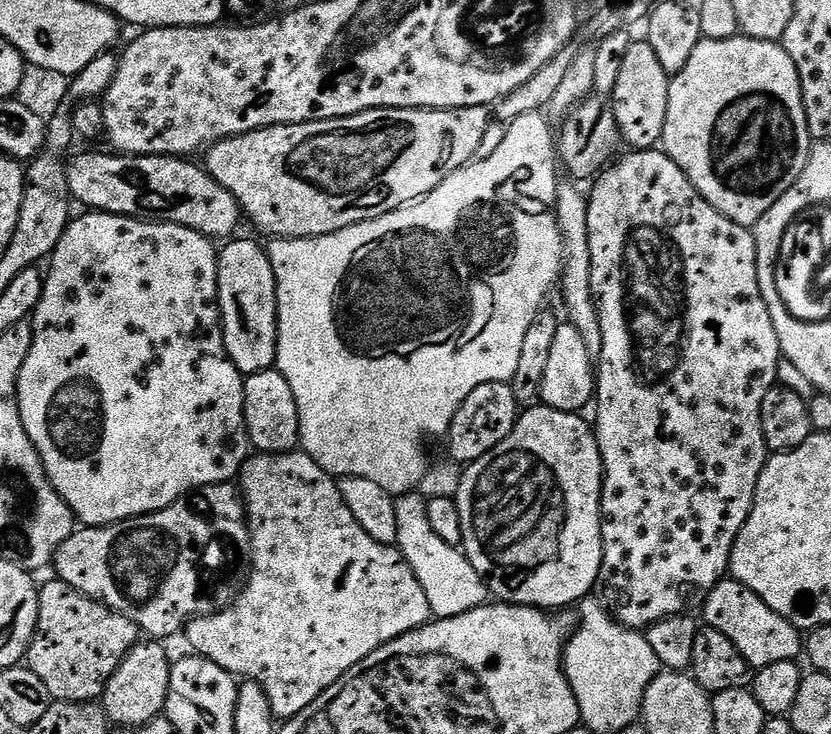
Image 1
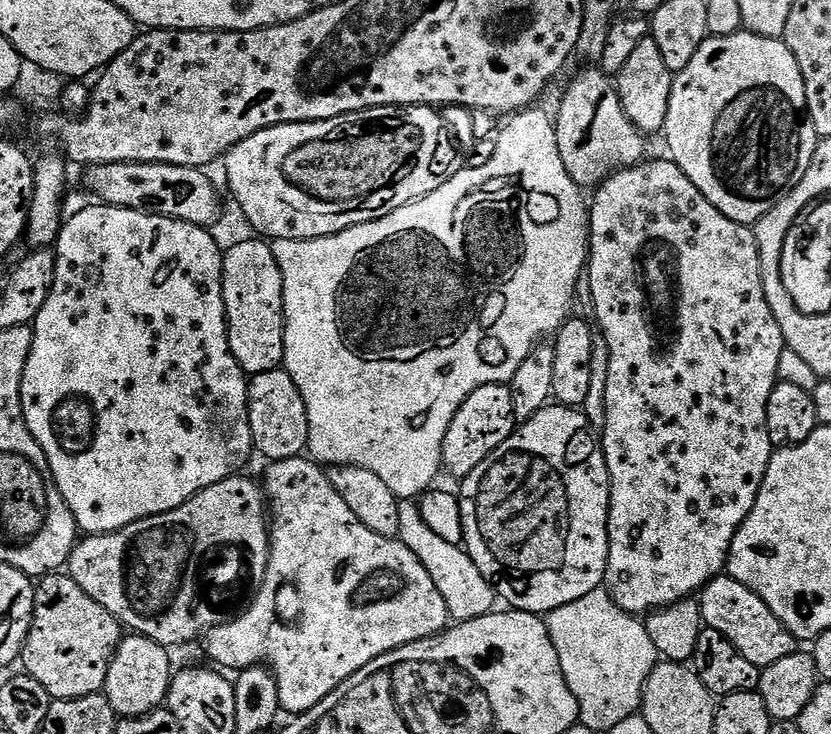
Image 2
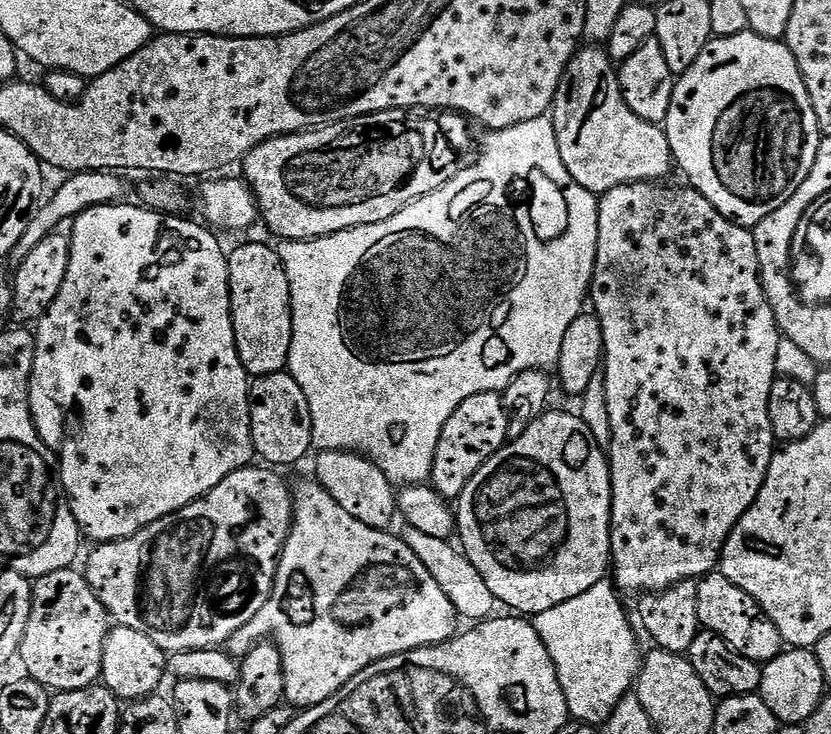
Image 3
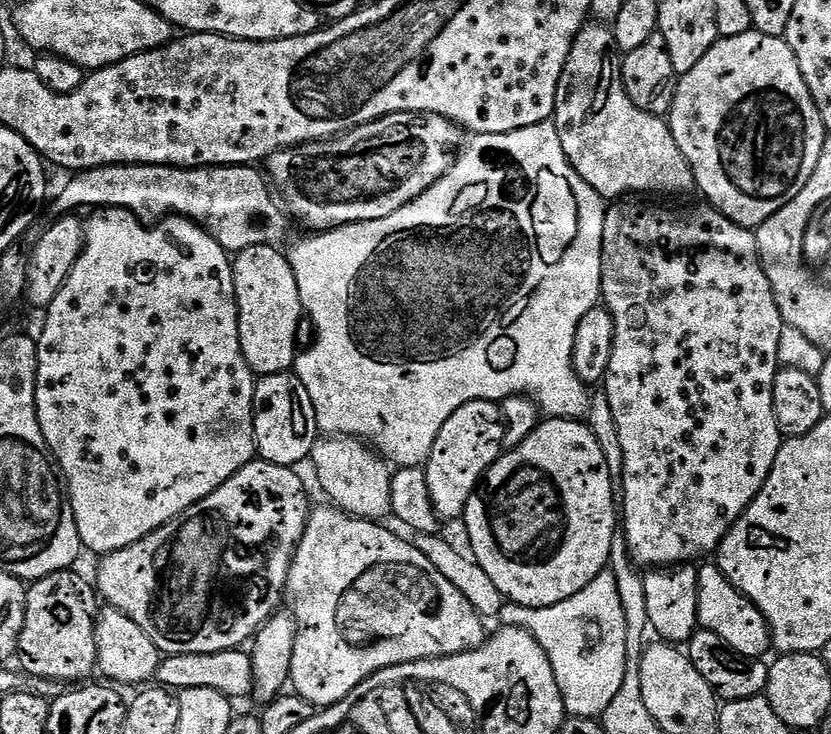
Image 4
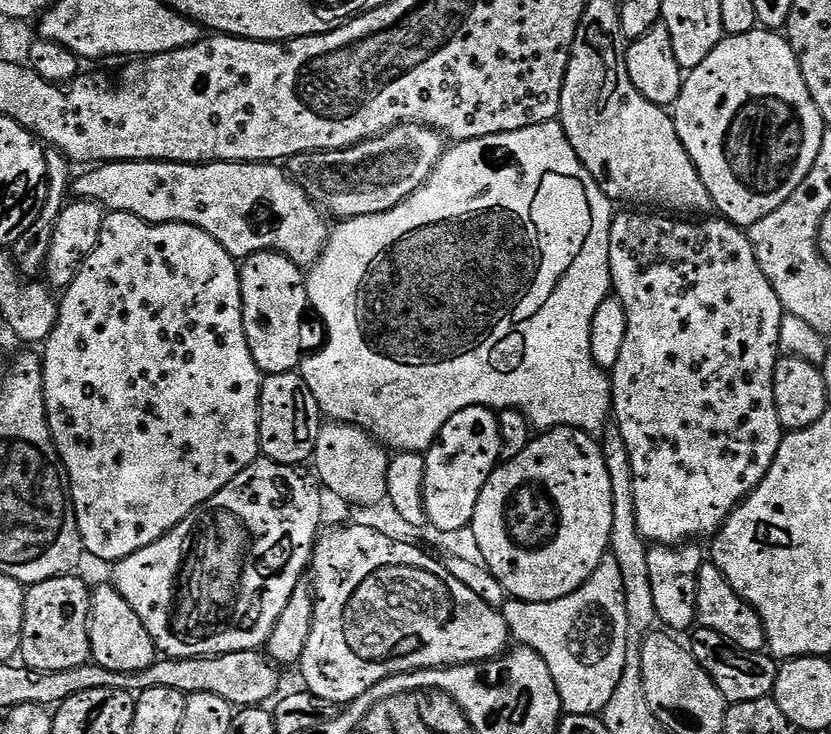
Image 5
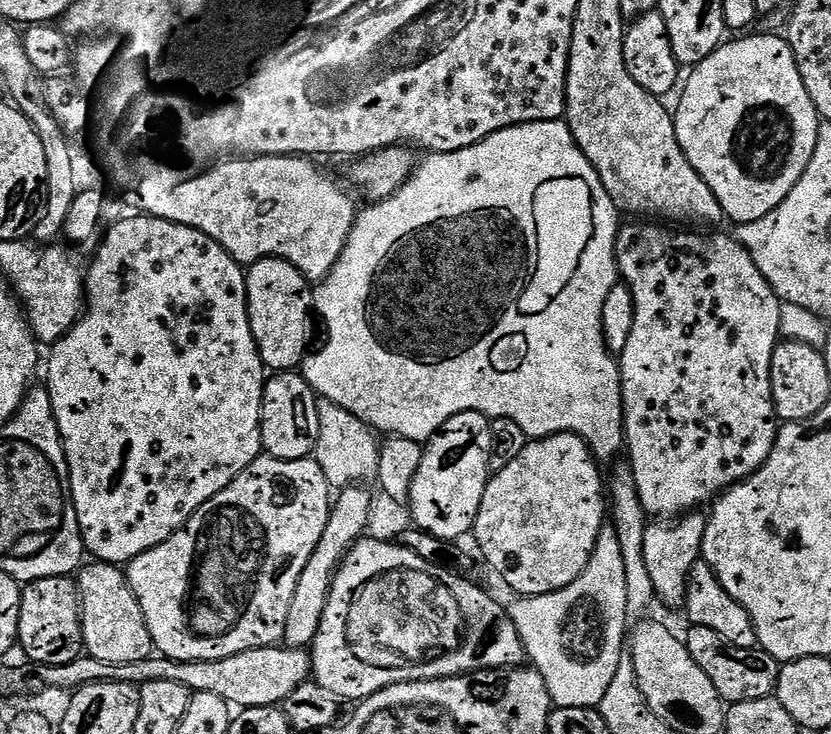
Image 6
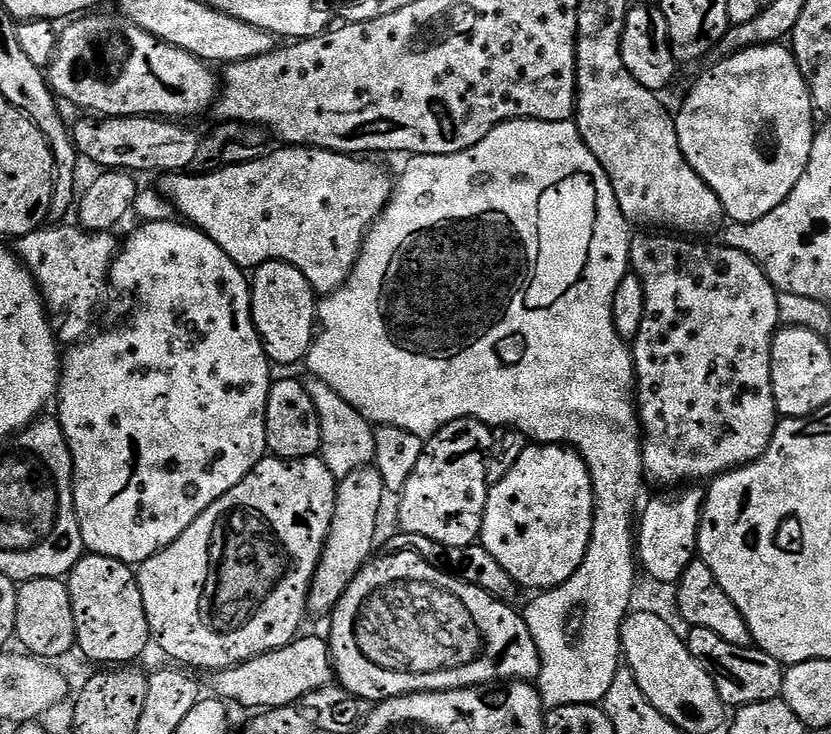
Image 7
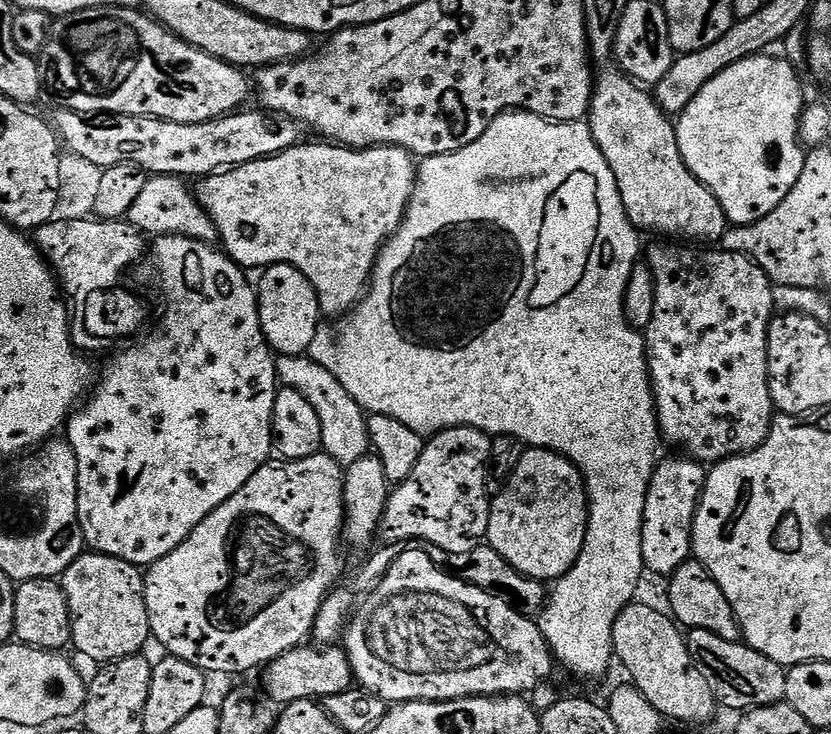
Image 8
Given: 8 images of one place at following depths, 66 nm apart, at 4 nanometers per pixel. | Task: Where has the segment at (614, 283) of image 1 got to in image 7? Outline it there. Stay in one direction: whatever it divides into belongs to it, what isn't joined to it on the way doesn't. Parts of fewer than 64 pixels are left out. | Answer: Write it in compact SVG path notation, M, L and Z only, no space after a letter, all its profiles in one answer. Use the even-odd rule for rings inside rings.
M668 234L637 235L630 250L631 271L644 283L646 290L646 318L642 318L642 330L638 330L631 345L632 359L636 361L636 399L642 421L642 451L644 474L656 484L680 484L685 482L708 482L734 468L743 468L765 452L778 423L774 402L774 390L770 382L770 354L772 339L781 327L778 318L778 293L752 257L742 250L727 246L708 246L706 242L691 242L686 238L675 238Z

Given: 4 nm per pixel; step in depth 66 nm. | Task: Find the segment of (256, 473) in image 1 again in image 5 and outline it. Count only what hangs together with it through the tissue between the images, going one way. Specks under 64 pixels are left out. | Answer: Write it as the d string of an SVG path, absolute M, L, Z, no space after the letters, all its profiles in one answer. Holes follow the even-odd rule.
M352 524L349 528L326 532L317 539L311 553L312 629L298 665L303 687L318 698L347 706L366 694L370 686L391 676L423 668L481 664L484 660L495 660L509 647L510 633L503 611L482 602L474 590L462 586L462 582L450 574L448 567L427 556L422 549L404 540L395 540L368 524Z

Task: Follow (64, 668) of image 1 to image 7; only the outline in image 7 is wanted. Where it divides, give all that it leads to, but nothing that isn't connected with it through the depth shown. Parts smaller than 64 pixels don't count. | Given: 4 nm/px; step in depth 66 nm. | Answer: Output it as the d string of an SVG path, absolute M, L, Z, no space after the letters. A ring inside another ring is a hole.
M38 578L23 581L16 590L15 639L25 653L49 662L59 661L59 656L77 647L74 610L70 602L70 590L60 578Z

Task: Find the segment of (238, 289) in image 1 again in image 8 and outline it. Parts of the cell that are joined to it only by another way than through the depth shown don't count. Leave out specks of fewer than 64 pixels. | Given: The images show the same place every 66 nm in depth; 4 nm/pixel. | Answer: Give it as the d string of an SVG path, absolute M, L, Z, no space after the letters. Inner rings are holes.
M271 264L263 269L261 276L264 277L260 284L258 280L256 301L260 307L262 334L269 348L277 357L305 355L322 327L322 313L314 286L310 286L306 274L289 264Z

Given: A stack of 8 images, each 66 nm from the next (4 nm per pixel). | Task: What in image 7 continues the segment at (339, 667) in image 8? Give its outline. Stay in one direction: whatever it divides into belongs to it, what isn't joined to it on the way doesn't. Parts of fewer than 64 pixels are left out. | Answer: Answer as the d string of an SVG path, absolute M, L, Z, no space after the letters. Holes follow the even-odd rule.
M301 635L291 644L282 646L276 652L267 652L248 660L245 664L239 664L233 668L222 668L211 673L212 688L217 697L233 705L241 704L244 708L253 710L267 710L286 707L288 705L299 705L304 697L320 688L327 688L333 683L334 673L332 670L332 653L328 650L327 639L316 636Z

